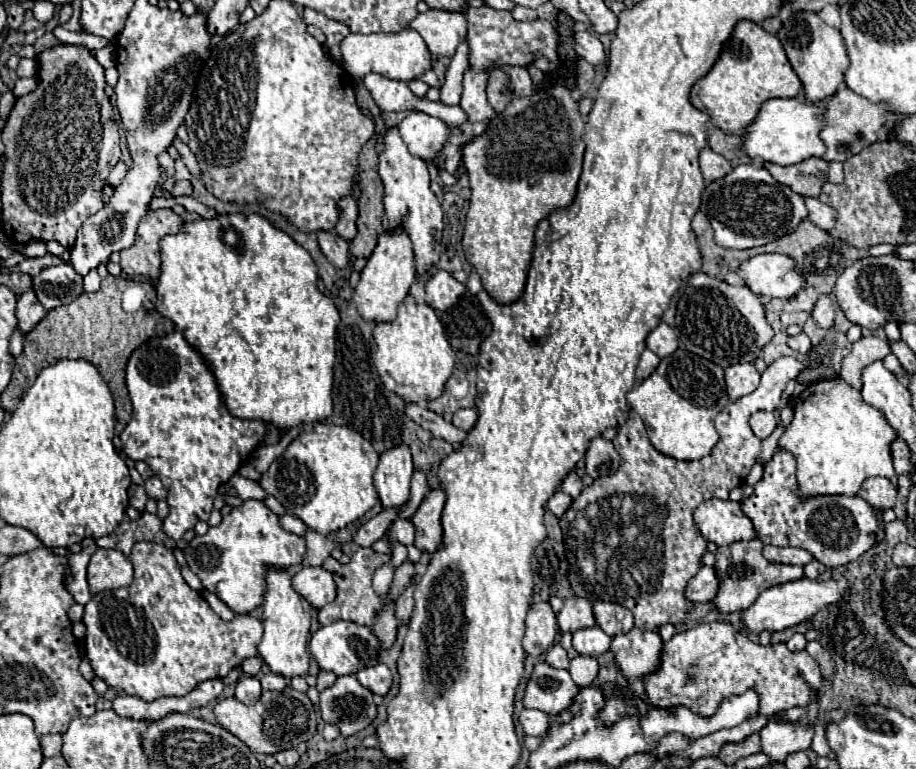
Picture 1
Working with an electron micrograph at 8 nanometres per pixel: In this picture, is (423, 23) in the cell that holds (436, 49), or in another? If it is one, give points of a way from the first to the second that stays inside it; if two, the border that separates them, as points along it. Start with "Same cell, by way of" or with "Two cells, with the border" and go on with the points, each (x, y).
Same cell, by way of (429, 36)

